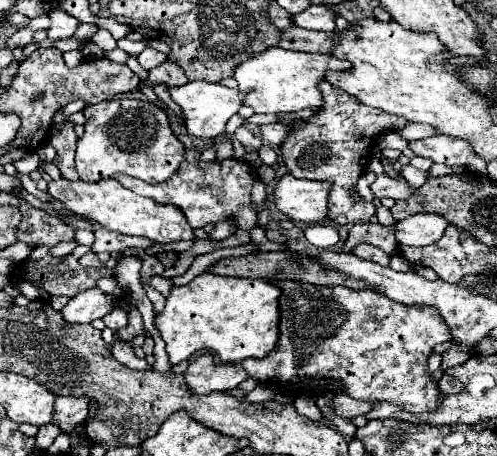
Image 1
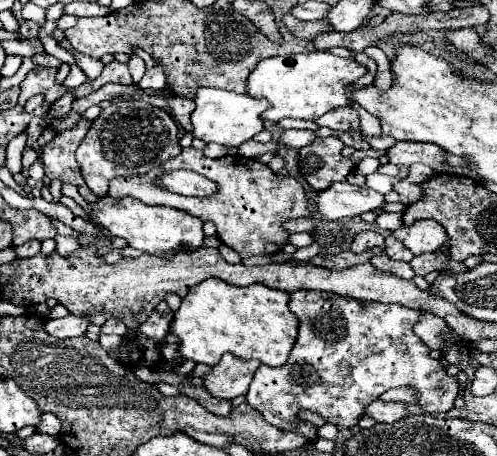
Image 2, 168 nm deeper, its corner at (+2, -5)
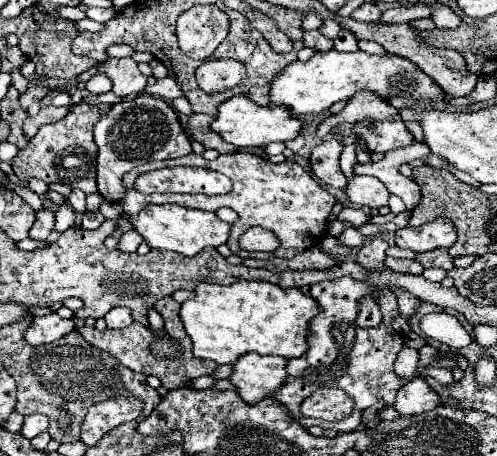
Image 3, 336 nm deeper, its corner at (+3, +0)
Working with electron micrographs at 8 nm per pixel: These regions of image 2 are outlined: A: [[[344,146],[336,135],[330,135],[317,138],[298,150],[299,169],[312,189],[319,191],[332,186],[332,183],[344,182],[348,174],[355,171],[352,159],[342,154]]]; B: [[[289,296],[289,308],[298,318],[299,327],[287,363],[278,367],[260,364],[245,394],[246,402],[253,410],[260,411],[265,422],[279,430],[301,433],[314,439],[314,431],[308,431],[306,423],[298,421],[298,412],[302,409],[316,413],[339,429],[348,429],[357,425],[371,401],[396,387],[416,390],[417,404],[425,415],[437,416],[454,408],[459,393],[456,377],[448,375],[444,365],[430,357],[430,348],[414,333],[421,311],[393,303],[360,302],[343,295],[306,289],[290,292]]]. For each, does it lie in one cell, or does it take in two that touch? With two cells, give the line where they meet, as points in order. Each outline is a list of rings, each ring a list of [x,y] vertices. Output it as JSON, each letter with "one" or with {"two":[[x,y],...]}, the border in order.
{"A":"one","B":"one"}

